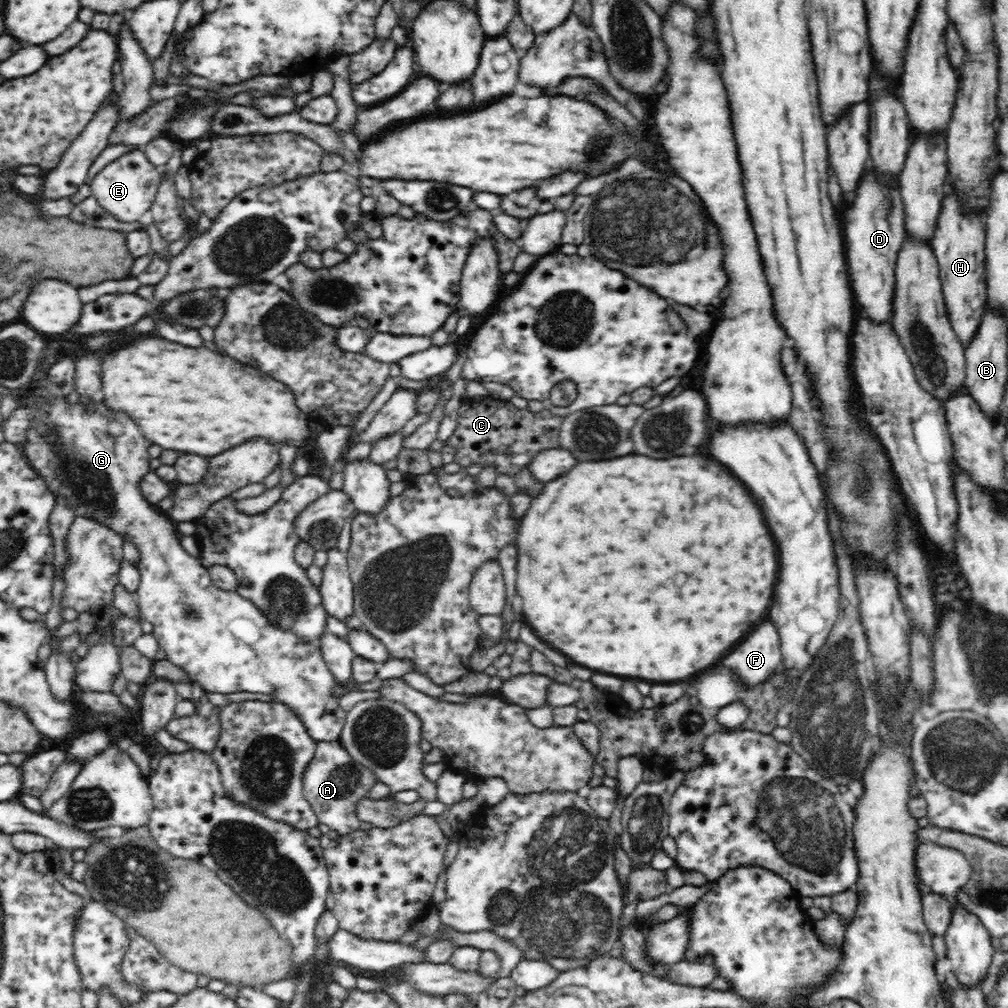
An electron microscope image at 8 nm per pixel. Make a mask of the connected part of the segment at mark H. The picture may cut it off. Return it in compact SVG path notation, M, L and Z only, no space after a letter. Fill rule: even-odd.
M954 194L941 198L940 214L933 225L933 236L930 241L935 257L939 261L939 277L945 305L952 328L955 329L963 347L968 346L982 316L986 312L984 302L987 296L987 275L985 264L986 231L982 228L982 216L962 214L960 202Z

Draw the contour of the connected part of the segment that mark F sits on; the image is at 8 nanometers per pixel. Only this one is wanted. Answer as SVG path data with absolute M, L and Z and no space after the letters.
M770 622L758 632L750 632L748 638L724 658L724 666L732 668L747 688L768 681L782 667L782 662L779 633Z

